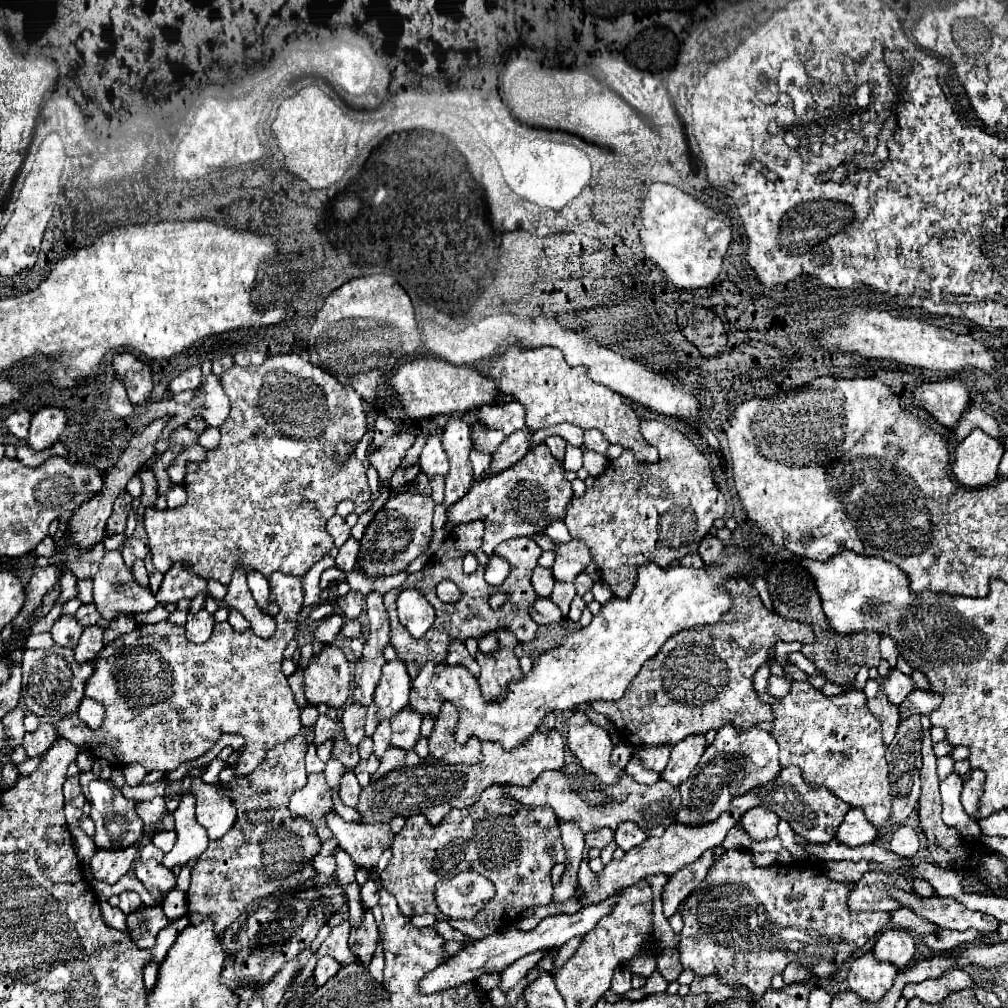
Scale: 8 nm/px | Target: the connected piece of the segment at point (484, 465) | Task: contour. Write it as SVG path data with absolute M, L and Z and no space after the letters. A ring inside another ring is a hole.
M472 450L472 454L470 454L470 462L472 462L474 480L480 480L480 478L486 474L486 470L488 470L488 456L482 454L482 452Z

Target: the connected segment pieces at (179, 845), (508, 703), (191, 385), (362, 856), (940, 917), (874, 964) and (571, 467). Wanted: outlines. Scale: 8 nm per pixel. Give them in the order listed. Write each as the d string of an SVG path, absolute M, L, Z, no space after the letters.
M174 780L174 782L166 782L166 794L164 796L178 796L178 808L172 812L174 820L176 820L176 842L174 848L164 856L162 864L166 868L174 868L176 864L186 864L192 858L198 858L206 848L208 848L208 834L206 828L202 828L196 822L194 816L194 794L188 792L180 792L182 782Z
M738 548L728 552L720 566L658 568L648 562L638 568L638 578L628 598L608 600L586 628L580 628L558 648L542 654L534 662L532 672L518 684L510 686L506 700L500 700L498 704L484 702L478 680L462 666L426 664L412 680L410 706L420 714L436 716L440 702L450 700L460 712L456 732L458 742L478 736L480 740L500 742L506 750L510 750L522 744L522 740L526 740L540 726L544 714L548 712L576 708L594 700L618 700L632 678L640 672L642 664L648 658L654 658L672 634L684 628L718 622L720 616L732 606L732 594L726 588L726 582L734 578L750 578L750 574L758 570L758 564L764 564L768 558L770 554L764 550Z
M192 366L192 368L184 370L182 374L178 374L178 376L170 382L170 392L172 392L172 394L178 394L178 392L184 392L184 390L194 390L194 388L198 388L200 380L202 380L200 366Z
M334 810L326 814L326 824L336 838L338 846L346 850L355 865L371 870L376 866L380 854L392 848L394 832L388 824L350 824L344 822Z
M890 886L888 894L902 906L910 908L916 916L930 920L938 928L950 928L950 930L960 930L960 932L970 930L970 928L976 928L980 932L994 932L998 928L996 918L982 912L972 912L964 908L960 902L956 902L954 898L940 898L940 896L920 898L896 886Z
M868 952L852 962L848 974L848 986L860 998L874 1002L880 1000L892 988L896 974L898 968L894 968L894 964L878 962L872 958L872 952Z
M576 446L566 448L566 458L564 458L564 470L566 472L578 472L582 468L582 452Z

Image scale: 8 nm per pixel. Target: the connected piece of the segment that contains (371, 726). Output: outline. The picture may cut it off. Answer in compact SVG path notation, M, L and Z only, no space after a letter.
M372 702L370 706L368 706L368 716L366 716L366 724L365 724L365 735L372 736L375 732L376 727L378 726L378 708L376 708L376 702Z

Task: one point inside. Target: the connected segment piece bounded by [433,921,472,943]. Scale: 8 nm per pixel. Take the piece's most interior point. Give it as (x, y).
(443, 928)

